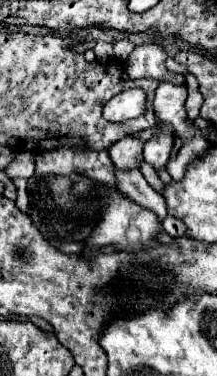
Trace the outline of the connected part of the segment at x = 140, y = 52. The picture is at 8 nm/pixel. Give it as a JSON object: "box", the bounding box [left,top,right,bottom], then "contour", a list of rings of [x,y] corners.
{"box":[125,44,185,84],"contour":[[[141,44],[135,46],[135,50],[129,54],[125,66],[127,74],[135,78],[153,78],[159,82],[173,82],[173,84],[185,84],[185,78],[181,74],[173,74],[165,66],[167,54],[159,44]]]}

